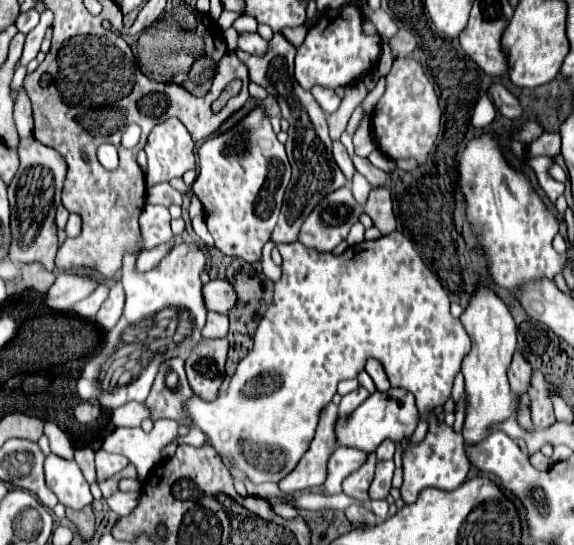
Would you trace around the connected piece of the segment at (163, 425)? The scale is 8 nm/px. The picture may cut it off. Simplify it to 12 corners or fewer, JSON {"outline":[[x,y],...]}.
{"outline":[[156,420],[152,432],[116,427],[102,450],[126,456],[142,486],[178,424]]}

